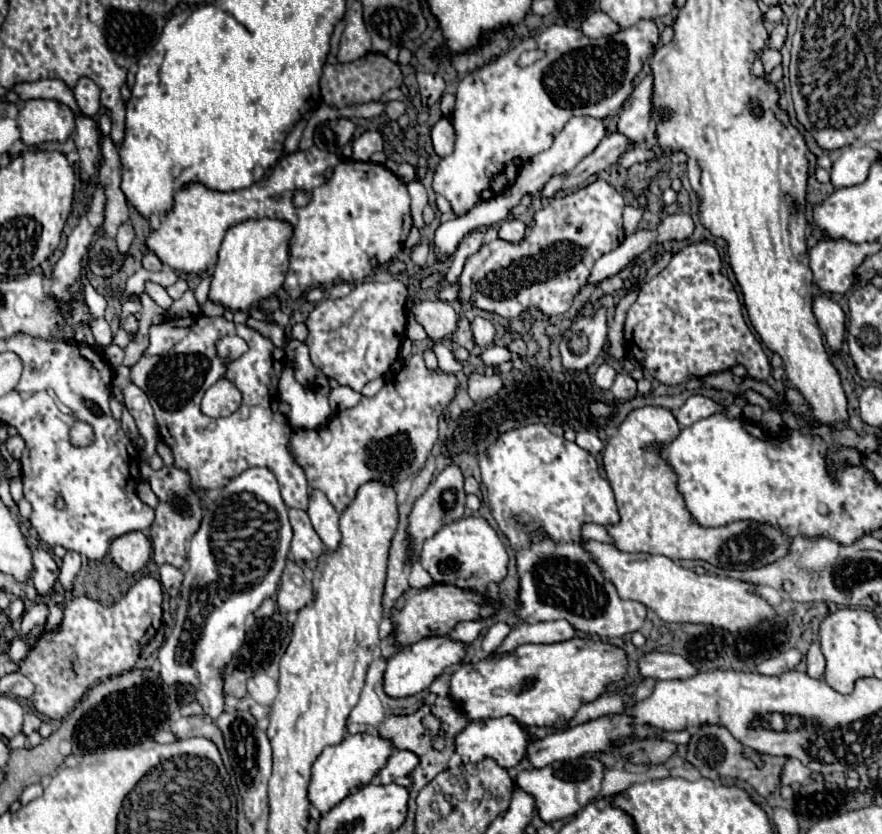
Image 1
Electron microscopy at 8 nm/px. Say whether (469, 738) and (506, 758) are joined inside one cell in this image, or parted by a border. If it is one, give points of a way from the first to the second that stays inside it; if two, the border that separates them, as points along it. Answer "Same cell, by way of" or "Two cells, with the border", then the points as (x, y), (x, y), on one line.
Same cell, by way of (506, 752)

